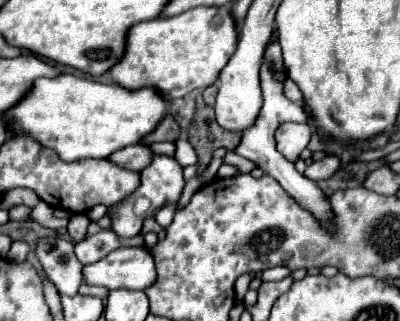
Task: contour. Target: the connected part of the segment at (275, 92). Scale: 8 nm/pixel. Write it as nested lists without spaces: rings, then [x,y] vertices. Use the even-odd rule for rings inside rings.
[[[263,62],[261,66],[261,88],[263,88],[263,108],[255,120],[255,124],[251,128],[247,128],[241,136],[241,142],[239,146],[235,148],[235,152],[243,158],[249,158],[251,162],[255,162],[265,174],[273,176],[287,194],[291,194],[305,210],[309,210],[315,220],[321,224],[323,230],[327,230],[329,234],[335,232],[335,226],[333,226],[333,210],[331,210],[331,204],[329,204],[329,198],[325,196],[325,192],[317,186],[317,182],[305,178],[303,174],[299,174],[295,170],[293,164],[287,162],[287,158],[283,154],[277,152],[275,148],[275,130],[279,128],[279,124],[283,122],[301,122],[309,124],[310,118],[305,112],[303,112],[303,106],[301,104],[293,104],[285,98],[283,94],[283,84],[285,84],[287,76],[285,72],[275,72],[273,66],[269,62]]]

